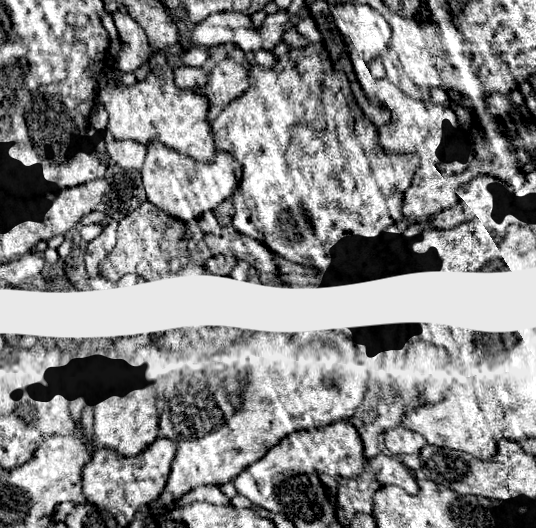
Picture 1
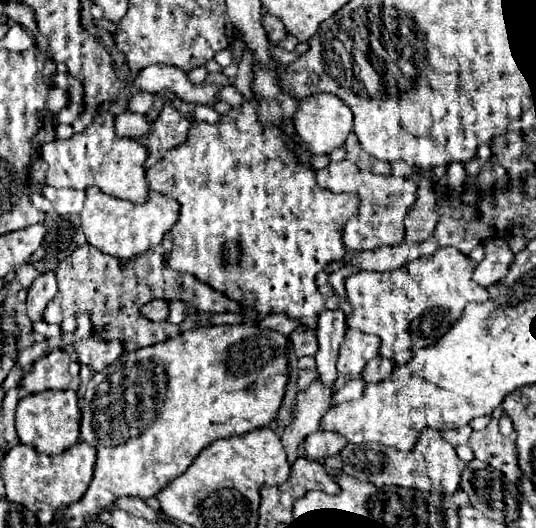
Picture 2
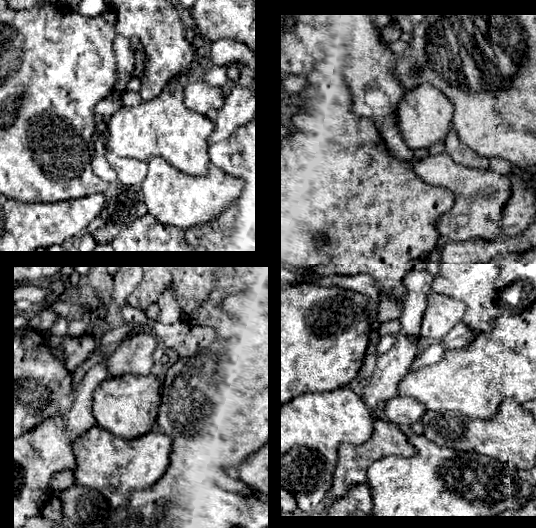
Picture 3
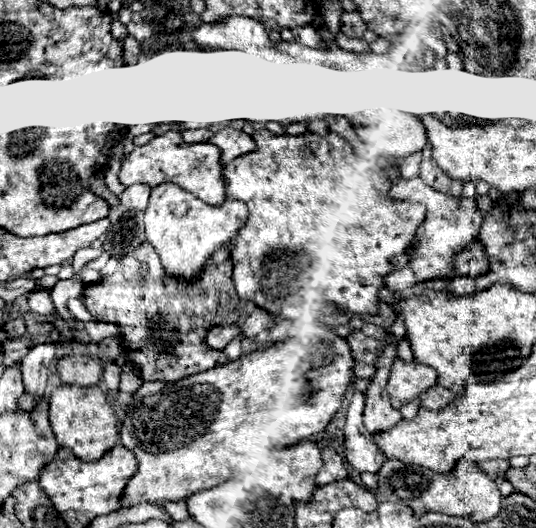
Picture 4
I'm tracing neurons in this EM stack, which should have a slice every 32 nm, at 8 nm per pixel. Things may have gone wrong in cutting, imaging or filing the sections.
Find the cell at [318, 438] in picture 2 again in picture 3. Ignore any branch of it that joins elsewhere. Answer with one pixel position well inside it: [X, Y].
[404, 412]

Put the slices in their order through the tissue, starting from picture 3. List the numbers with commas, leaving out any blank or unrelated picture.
3, 2, 1, 4

